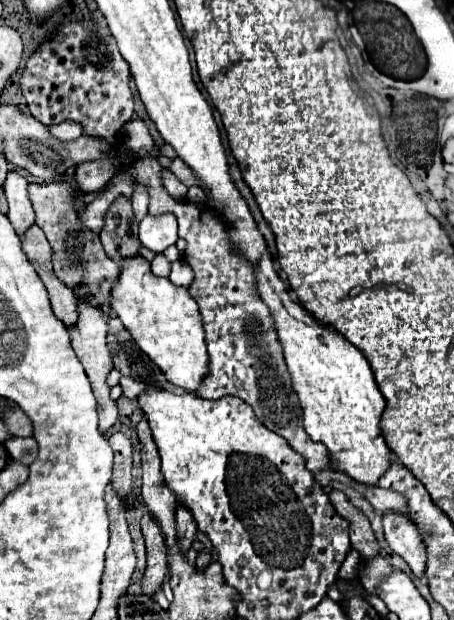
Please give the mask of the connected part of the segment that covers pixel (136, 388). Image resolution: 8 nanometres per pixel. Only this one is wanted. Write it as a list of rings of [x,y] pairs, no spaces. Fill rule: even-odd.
[[[122,376],[120,378],[120,386],[122,386],[122,394],[126,398],[138,398],[138,394],[146,388],[142,382],[136,382],[136,380],[128,378],[128,376]]]

